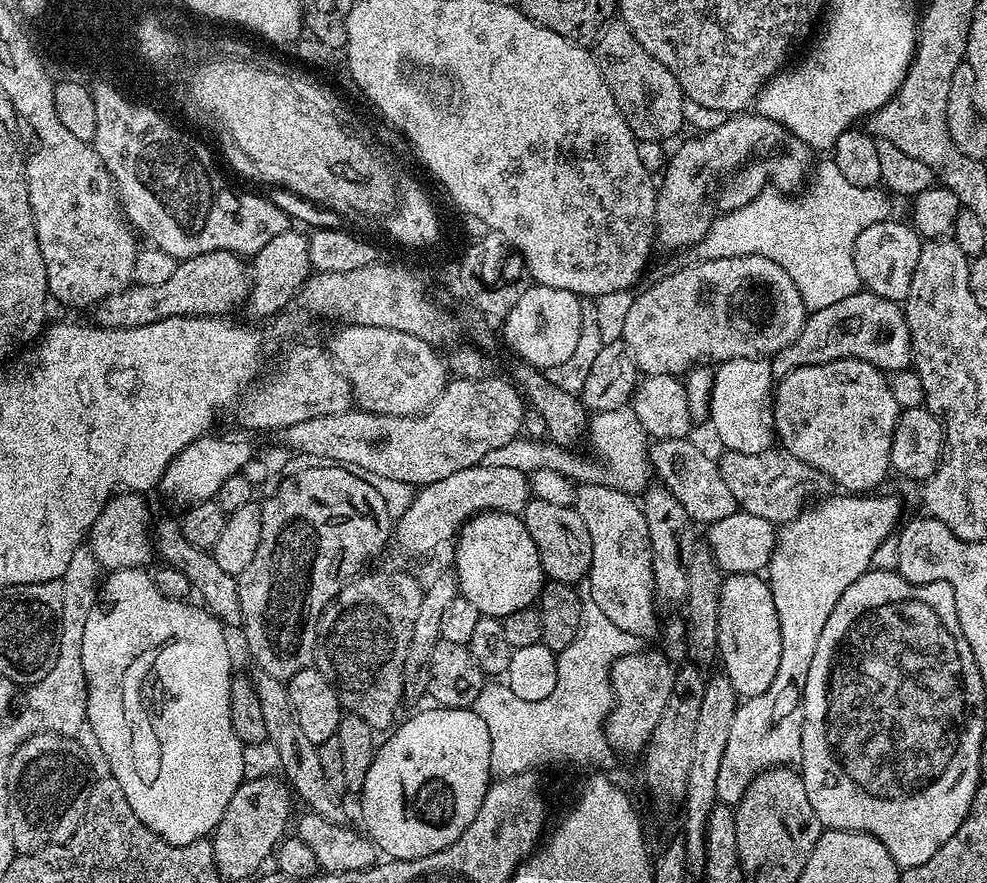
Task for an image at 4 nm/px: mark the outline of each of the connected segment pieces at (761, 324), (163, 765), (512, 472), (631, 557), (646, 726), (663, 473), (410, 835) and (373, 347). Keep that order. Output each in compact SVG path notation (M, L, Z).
M735 256L734 258L718 258L717 260L700 260L695 262L689 268L680 268L677 272L672 272L669 276L661 278L657 284L652 284L632 305L628 308L628 313L624 316L624 337L623 343L629 352L632 353L632 360L635 362L637 369L644 376L657 376L658 374L667 374L667 376L679 377L687 373L688 369L699 365L701 362L723 362L733 360L734 358L771 358L776 352L783 347L790 346L798 338L803 329L805 320L809 317L809 309L804 306L804 299L790 274L778 266L778 262L770 262L770 258L761 256Z
M117 568L103 577L96 594L94 610L90 610L90 618L86 618L86 631L82 634L82 666L88 683L87 727L94 730L103 763L108 763L107 771L118 778L118 786L122 786L122 794L126 794L130 810L138 814L146 827L171 844L189 844L215 832L230 798L234 798L234 790L238 790L245 779L244 745L238 734L234 734L234 726L230 722L230 686L234 669L232 656L228 653L228 640L224 637L226 628L207 608L192 603L158 594L151 575L144 568Z
M483 462L473 468L458 470L442 482L423 485L413 495L409 508L394 524L394 540L408 552L424 556L440 548L444 540L451 541L460 529L480 512L523 513L529 500L533 499L529 473L513 466L488 465Z
M581 483L574 492L574 507L591 534L591 605L620 630L637 638L654 635L658 601L643 507L631 495L603 483Z
M633 650L625 656L619 656L610 669L614 703L604 722L604 732L613 753L621 757L632 756L635 752L640 754L647 749L658 718L662 718L662 710L666 710L666 702L670 698L676 677L673 661L663 651L640 651Z
M691 439L656 440L648 449L648 463L655 479L678 498L692 521L700 526L709 526L734 514L738 505L717 461L711 460L698 445L692 443Z
M431 707L425 712L414 713L409 720L401 719L395 725L394 731L387 737L389 740L385 744L383 741L377 747L374 762L370 762L370 770L366 770L366 782L358 793L360 816L364 819L363 831L383 855L385 852L385 857L393 860L417 860L418 858L426 858L438 850L446 850L446 846L454 843L462 834L462 830L466 830L466 826L470 826L470 822L474 822L474 814L478 814L478 806L482 806L482 798L486 798L486 790L494 779L494 773L490 766L490 758L492 757L490 730L486 730L486 722L482 722L480 715L472 708Z
M349 323L332 340L331 359L344 377L355 407L382 416L418 416L444 392L450 368L429 341L402 330Z

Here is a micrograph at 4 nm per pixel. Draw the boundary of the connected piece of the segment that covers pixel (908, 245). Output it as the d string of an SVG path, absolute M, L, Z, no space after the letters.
M889 218L874 226L866 226L866 230L858 234L858 242L854 246L854 266L860 275L861 285L876 295L903 302L910 294L910 282L918 266L921 243L920 233L908 222L899 224L895 218Z

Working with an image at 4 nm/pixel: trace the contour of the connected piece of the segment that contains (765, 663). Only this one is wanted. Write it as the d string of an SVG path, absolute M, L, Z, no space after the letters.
M755 572L725 575L718 602L716 647L718 660L724 663L723 675L730 678L730 686L734 686L737 697L757 696L770 690L770 682L774 682L774 674L778 674L778 662L782 659L782 630L778 626L778 610L774 610L772 591L763 575Z

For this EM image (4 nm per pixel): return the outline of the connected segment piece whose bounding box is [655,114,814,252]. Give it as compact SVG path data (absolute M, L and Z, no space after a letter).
M732 114L721 120L724 121L713 132L686 141L669 158L664 181L662 179L659 181L656 193L655 243L659 247L661 244L668 252L676 252L679 248L691 249L699 244L718 214L733 212L746 206L769 185L785 194L803 189L813 171L813 161L808 161L810 155L808 145L802 143L794 134L790 134L778 122L759 114Z

